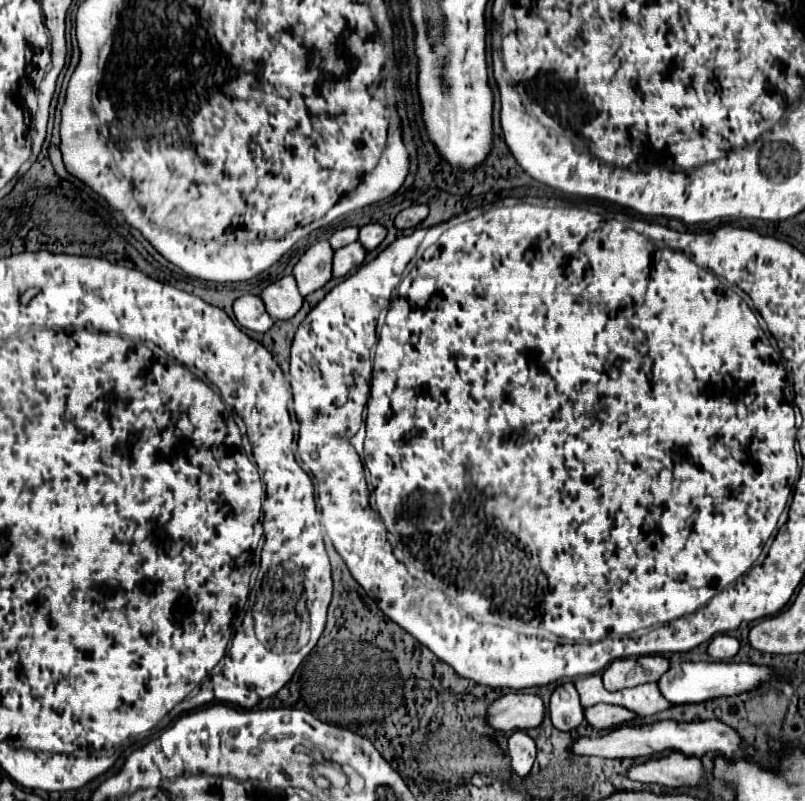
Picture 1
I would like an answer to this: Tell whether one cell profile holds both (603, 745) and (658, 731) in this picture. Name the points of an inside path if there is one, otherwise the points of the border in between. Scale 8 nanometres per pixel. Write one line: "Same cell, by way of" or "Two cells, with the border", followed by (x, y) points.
Same cell, by way of (631, 738)

